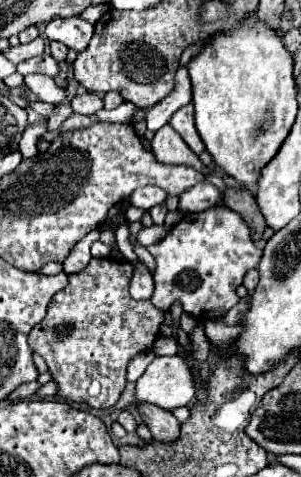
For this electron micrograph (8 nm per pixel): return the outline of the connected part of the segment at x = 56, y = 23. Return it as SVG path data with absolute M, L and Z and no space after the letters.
M81 16L77 18L57 18L57 20L51 20L47 26L45 26L45 38L47 40L57 40L57 42L63 42L67 44L69 48L73 50L85 50L89 40L91 40L91 34L93 34L93 26L85 20L81 20Z

